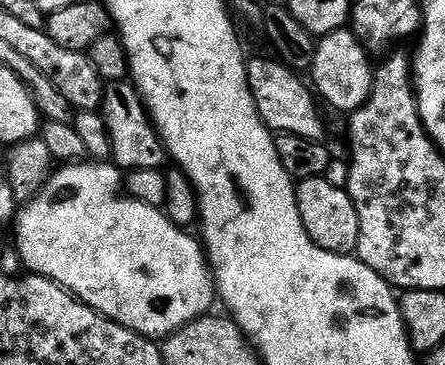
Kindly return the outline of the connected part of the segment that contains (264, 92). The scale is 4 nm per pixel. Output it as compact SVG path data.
M270 58L270 60L250 59L248 66L251 94L255 98L255 106L259 110L259 114L270 132L298 136L308 140L324 141L326 139L325 120L321 117L322 105L319 103L314 89L306 81L305 85L301 81L304 79L298 73L285 67L276 58Z

